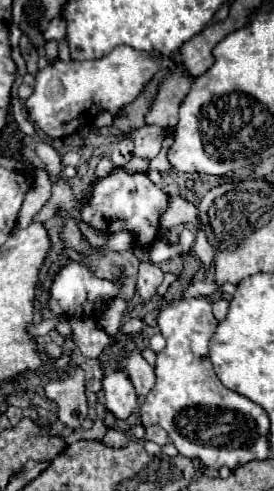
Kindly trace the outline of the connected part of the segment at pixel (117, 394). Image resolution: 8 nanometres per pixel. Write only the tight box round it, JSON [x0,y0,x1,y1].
[102,372,138,420]

